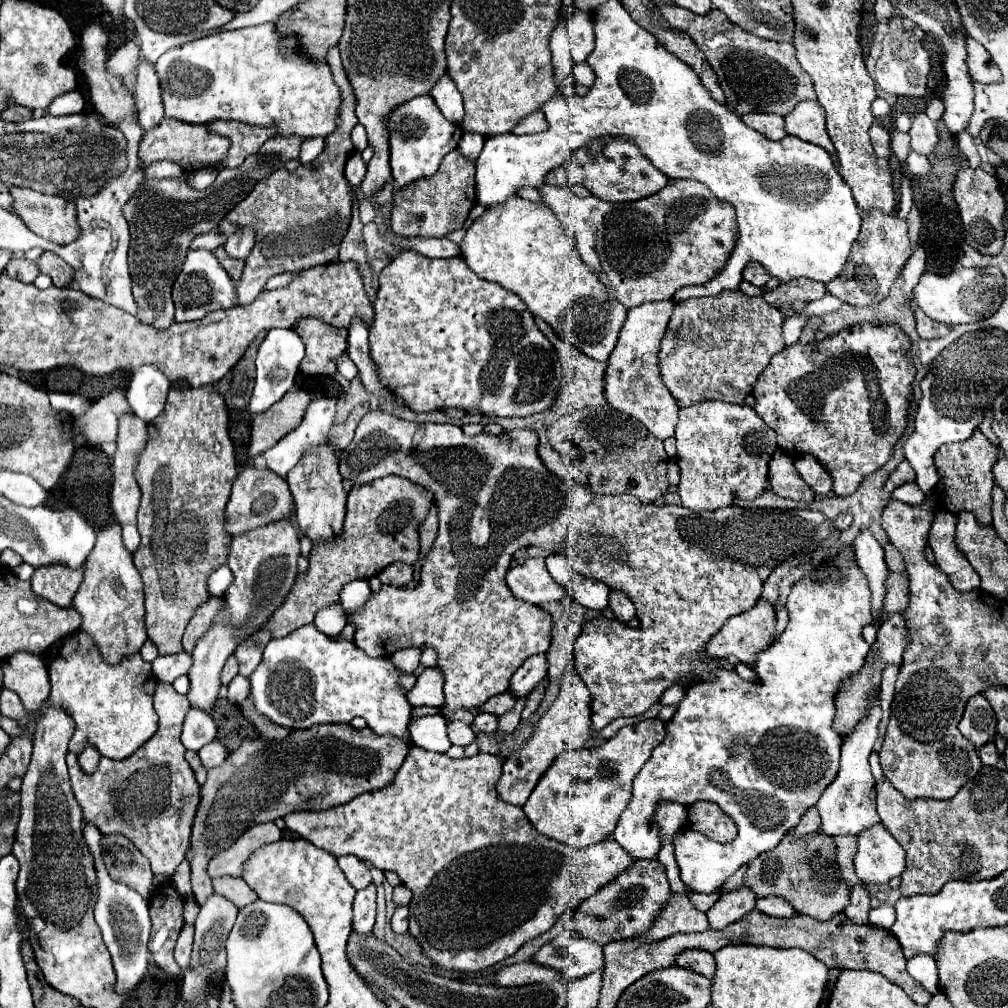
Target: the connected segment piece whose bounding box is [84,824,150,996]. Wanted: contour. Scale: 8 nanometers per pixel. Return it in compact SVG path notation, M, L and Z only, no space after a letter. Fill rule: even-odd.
M84 824L84 838L92 850L94 866L98 872L98 902L94 908L96 924L102 930L104 944L110 950L114 972L116 972L116 994L128 996L134 994L134 990L140 986L140 982L148 976L150 966L150 950L148 950L148 938L150 938L150 916L148 916L148 902L126 884L114 882L100 858L100 830L96 830L94 824Z

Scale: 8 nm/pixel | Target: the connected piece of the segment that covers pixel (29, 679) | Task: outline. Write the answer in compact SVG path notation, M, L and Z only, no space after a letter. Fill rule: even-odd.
M16 652L4 664L4 688L14 690L26 710L40 710L50 694L48 670L40 656L32 656L28 652Z

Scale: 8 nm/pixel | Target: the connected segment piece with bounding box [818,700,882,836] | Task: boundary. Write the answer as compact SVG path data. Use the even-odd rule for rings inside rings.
M878 700L868 710L868 716L844 738L840 770L836 780L824 790L818 800L818 814L822 818L820 830L830 836L858 836L864 828L872 828L872 824L880 824L880 816L876 812L876 780L872 780L872 772L868 766L868 756L874 750L874 742L878 738L878 720L882 712Z

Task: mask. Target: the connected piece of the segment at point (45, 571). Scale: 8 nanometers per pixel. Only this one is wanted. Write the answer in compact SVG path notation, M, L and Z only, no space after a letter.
M52 564L52 568L36 568L32 574L32 592L50 600L56 606L68 608L84 578L84 566L64 568L64 564Z

